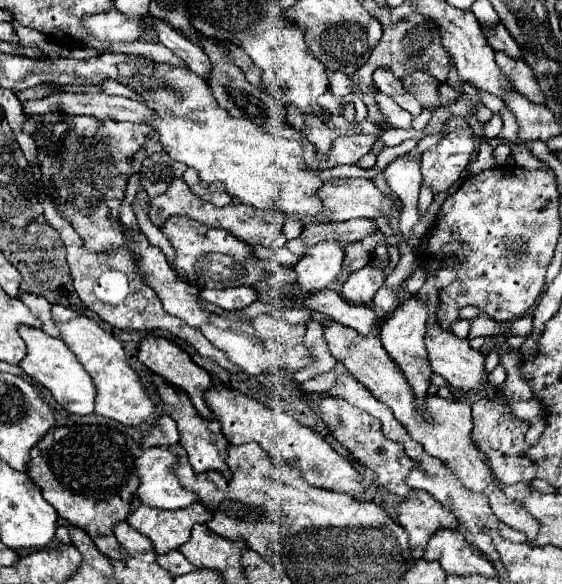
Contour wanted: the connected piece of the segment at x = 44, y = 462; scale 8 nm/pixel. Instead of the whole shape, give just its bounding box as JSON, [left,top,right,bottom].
[28,425,140,561]

